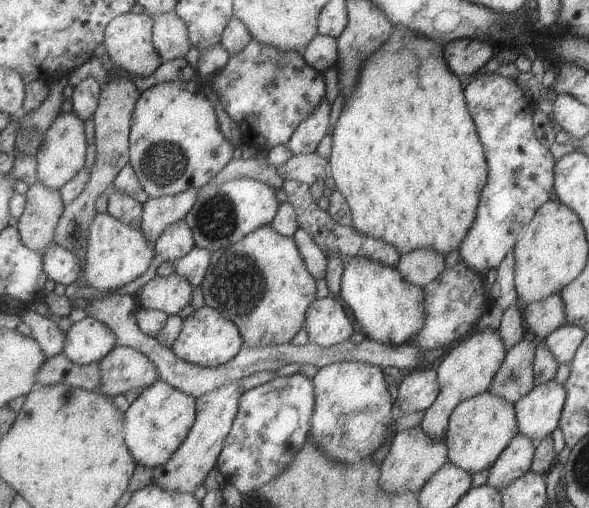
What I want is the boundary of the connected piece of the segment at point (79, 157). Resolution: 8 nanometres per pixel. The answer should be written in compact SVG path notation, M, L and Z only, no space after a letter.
M71 111L69 113L60 113L54 125L46 133L46 144L37 156L39 164L39 182L44 183L51 189L62 190L84 169L86 165L86 151L88 151L88 141L86 141L86 127L82 117Z

